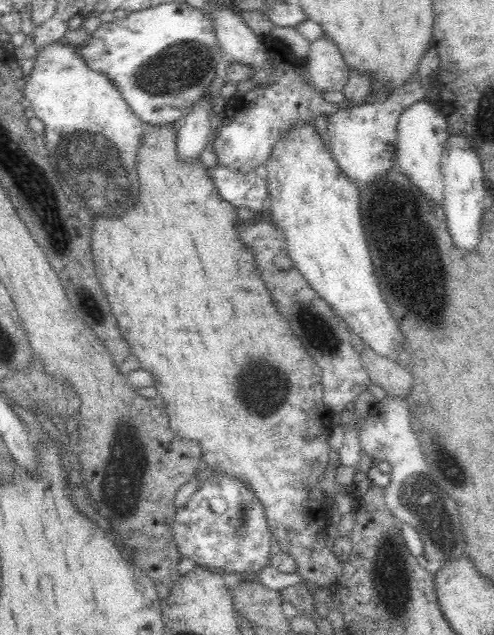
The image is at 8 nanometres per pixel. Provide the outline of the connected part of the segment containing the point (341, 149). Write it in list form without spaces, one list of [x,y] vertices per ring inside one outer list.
[[[414,74],[406,83],[399,85],[387,97],[374,103],[357,105],[340,105],[328,116],[329,151],[333,153],[333,159],[345,175],[351,178],[353,183],[362,182],[365,185],[372,183],[381,175],[384,175],[396,164],[396,148],[394,142],[397,138],[398,120],[401,111],[417,101],[429,100],[436,102],[438,90],[423,88],[419,75]]]

